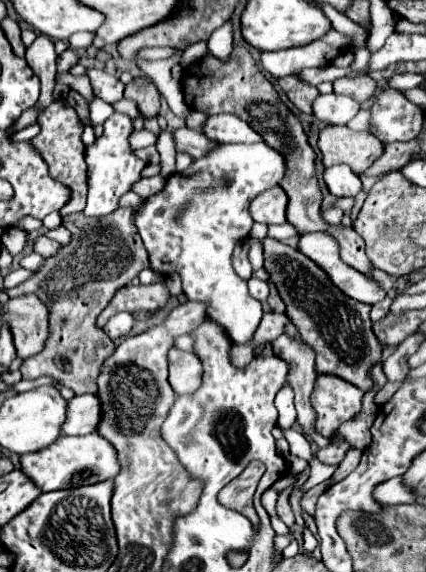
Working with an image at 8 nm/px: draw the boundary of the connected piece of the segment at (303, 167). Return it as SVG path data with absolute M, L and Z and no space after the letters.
M234 47L232 55L226 63L214 59L212 55L204 55L194 67L188 67L184 71L182 89L184 89L184 99L186 99L188 107L202 111L206 115L234 113L240 119L244 119L246 123L250 123L254 127L254 131L258 135L262 135L266 145L274 147L280 155L284 155L286 157L286 175L284 175L280 187L286 191L286 195L290 199L288 211L286 211L288 221L298 229L300 235L312 233L312 231L326 231L326 233L334 235L342 247L340 249L342 261L348 263L350 267L354 267L356 271L364 273L366 277L372 277L374 265L370 265L370 259L366 259L366 245L362 243L358 233L354 229L346 229L342 225L330 227L320 217L322 193L320 193L316 173L314 173L314 151L308 145L306 133L304 133L298 117L280 101L278 93L266 81L266 77L260 73L252 55L246 49Z

